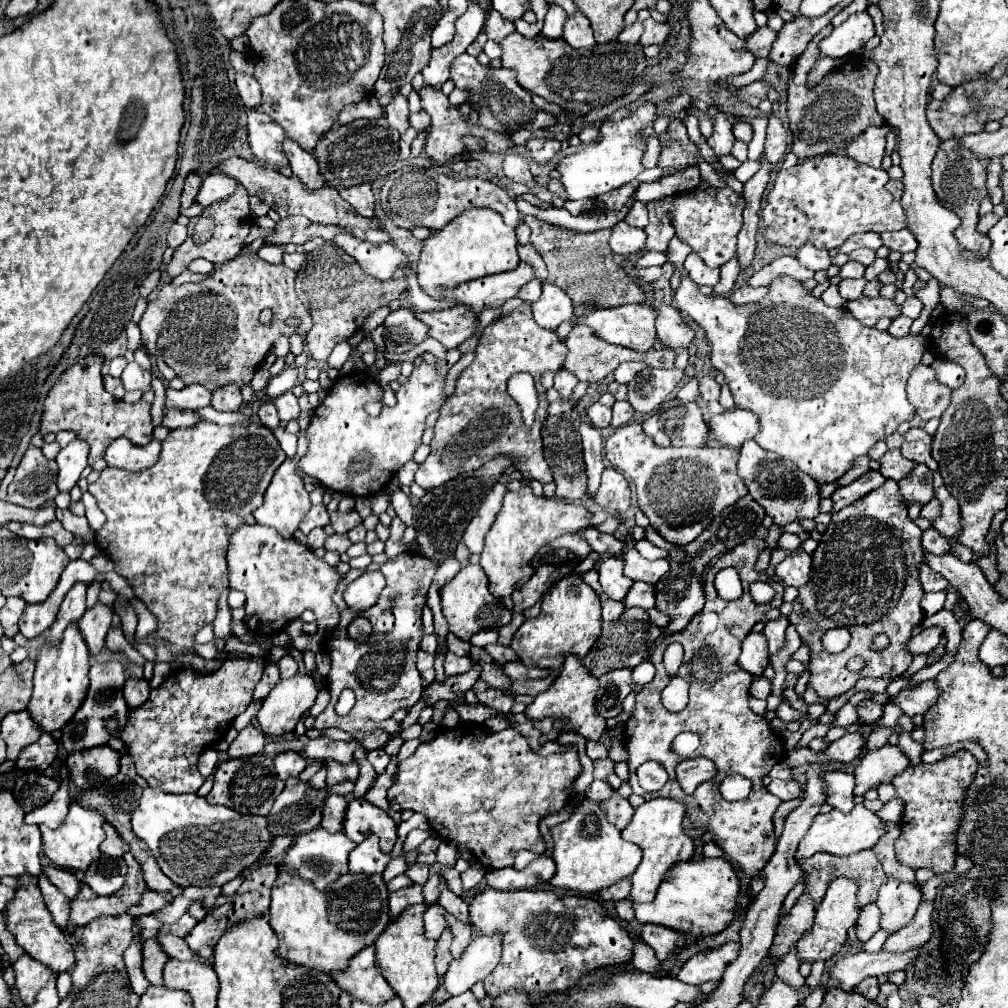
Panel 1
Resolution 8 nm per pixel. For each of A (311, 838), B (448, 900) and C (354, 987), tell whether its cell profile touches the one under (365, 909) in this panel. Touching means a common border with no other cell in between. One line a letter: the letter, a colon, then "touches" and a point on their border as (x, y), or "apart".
A: touches (300, 878)
B: apart
C: touches (351, 958)

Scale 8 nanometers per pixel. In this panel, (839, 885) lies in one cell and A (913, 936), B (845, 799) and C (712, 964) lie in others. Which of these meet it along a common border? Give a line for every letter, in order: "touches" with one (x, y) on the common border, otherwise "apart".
A: apart
B: apart
C: apart

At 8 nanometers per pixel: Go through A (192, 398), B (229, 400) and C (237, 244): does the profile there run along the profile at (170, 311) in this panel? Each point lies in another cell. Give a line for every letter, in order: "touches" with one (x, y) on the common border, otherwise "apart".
A: touches (201, 385)
B: touches (226, 384)
C: touches (231, 259)

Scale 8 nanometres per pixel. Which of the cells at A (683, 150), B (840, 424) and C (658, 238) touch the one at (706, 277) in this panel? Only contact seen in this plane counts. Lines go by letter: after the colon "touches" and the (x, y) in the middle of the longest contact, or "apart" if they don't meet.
A: apart
B: touches (693, 280)
C: apart

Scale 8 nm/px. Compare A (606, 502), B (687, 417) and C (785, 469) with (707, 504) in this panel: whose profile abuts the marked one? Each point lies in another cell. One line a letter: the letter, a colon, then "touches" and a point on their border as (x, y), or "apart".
A: touches (624, 475)
B: touches (669, 446)
C: touches (739, 475)

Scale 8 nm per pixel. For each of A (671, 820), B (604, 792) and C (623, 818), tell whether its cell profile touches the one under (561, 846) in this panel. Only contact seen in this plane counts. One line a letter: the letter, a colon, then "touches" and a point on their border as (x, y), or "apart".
A: touches (638, 846)
B: touches (591, 799)
C: touches (607, 818)

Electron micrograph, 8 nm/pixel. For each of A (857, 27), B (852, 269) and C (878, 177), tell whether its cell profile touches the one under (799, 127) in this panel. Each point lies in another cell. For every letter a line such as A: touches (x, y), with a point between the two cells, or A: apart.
A: touches (823, 39)
B: apart
C: touches (819, 155)

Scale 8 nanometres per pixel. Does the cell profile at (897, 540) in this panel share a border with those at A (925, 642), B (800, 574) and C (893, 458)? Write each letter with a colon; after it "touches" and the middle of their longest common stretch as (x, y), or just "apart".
A: touches (908, 649)
B: touches (810, 573)
C: touches (892, 479)

